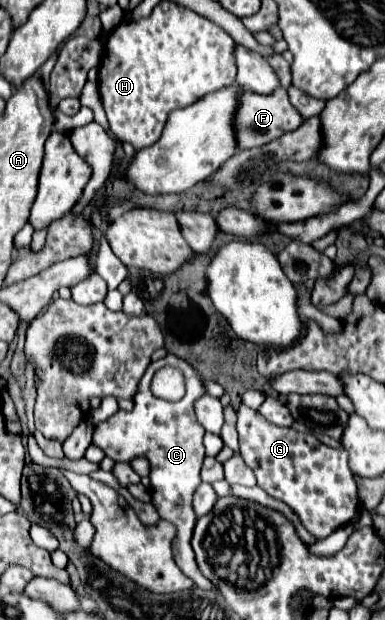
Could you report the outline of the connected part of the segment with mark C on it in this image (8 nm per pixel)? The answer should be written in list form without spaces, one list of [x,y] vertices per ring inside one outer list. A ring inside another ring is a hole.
[[[169,353],[167,357],[151,363],[145,371],[145,375],[139,381],[137,393],[135,393],[135,407],[131,411],[119,411],[111,415],[107,421],[99,423],[93,431],[93,445],[103,449],[107,457],[111,457],[115,463],[117,461],[131,461],[133,457],[145,457],[151,463],[151,503],[157,509],[159,517],[173,523],[177,529],[177,535],[173,539],[173,559],[177,567],[199,587],[199,589],[215,589],[201,573],[195,563],[195,555],[191,549],[191,535],[195,527],[195,511],[193,511],[193,493],[197,491],[201,483],[201,463],[205,459],[205,449],[203,449],[203,435],[205,429],[195,417],[195,407],[193,403],[205,395],[205,385],[203,377],[199,371],[189,365],[185,359],[175,357]],[[173,365],[183,371],[185,383],[187,383],[187,393],[181,401],[165,401],[153,397],[149,383],[151,377],[157,369]]]

